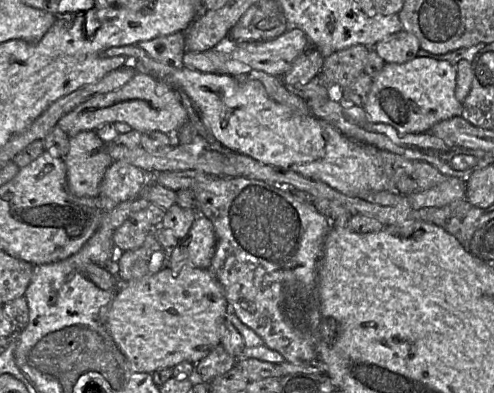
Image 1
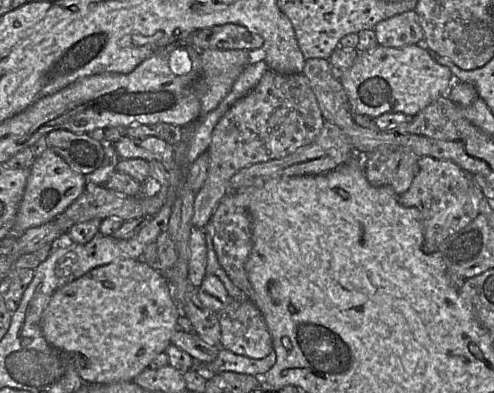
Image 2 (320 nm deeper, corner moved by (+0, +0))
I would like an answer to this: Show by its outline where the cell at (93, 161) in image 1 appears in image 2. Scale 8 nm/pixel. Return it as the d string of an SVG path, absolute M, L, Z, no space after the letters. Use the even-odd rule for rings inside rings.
M51 148L34 159L25 190L9 235L20 237L27 229L52 221L63 213L86 189L86 176L77 173Z

